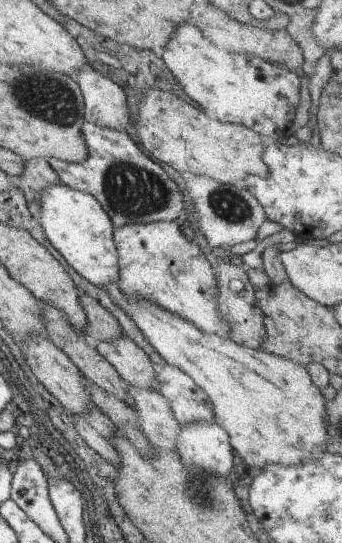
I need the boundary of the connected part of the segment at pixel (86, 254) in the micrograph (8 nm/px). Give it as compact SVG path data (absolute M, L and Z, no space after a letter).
M63 183L47 186L41 193L39 221L51 246L83 278L98 287L118 282L119 256L114 243L113 223L96 198Z

